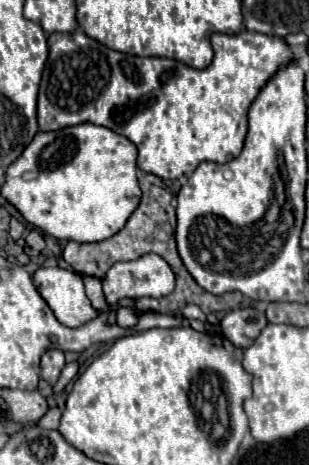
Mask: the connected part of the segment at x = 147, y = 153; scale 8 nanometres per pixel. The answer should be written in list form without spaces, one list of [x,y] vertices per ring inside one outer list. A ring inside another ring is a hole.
[[[80,28],[68,34],[48,34],[50,54],[38,92],[40,130],[62,130],[82,122],[106,126],[132,140],[138,150],[142,150],[138,152],[138,166],[162,180],[174,180],[184,174],[192,174],[204,160],[218,164],[234,160],[244,146],[248,130],[246,114],[250,104],[258,96],[260,88],[274,76],[274,72],[292,58],[292,50],[278,36],[248,32],[246,28],[242,28],[238,34],[216,32],[210,36],[210,43],[214,48],[212,64],[204,70],[196,70],[170,58],[140,58],[110,50],[88,38]]]

